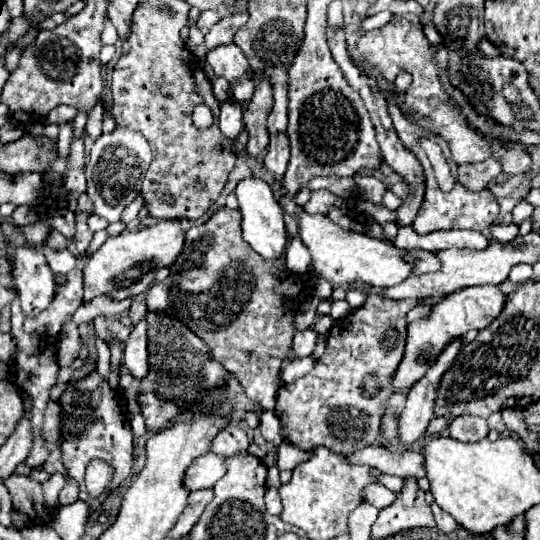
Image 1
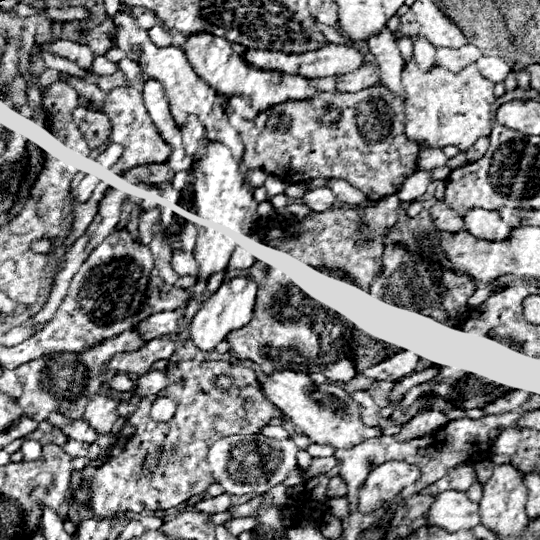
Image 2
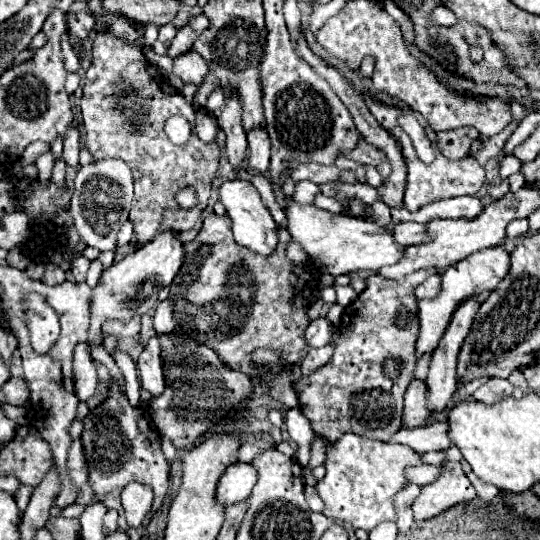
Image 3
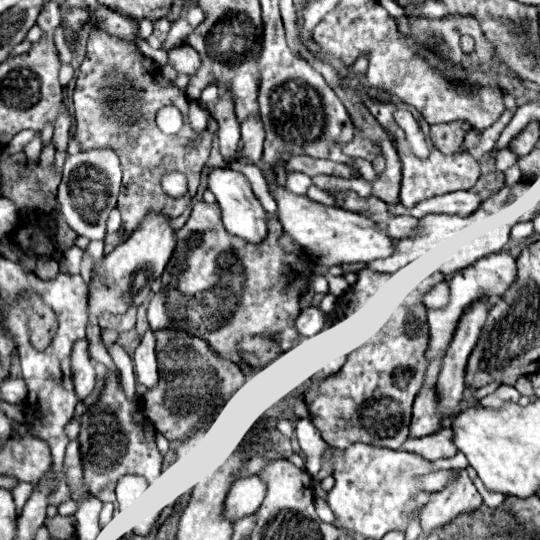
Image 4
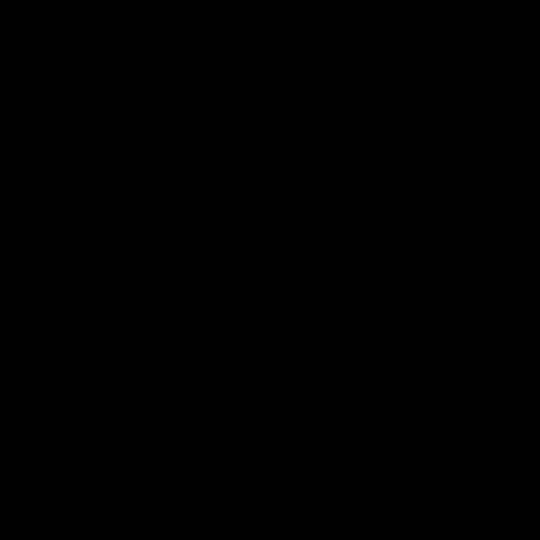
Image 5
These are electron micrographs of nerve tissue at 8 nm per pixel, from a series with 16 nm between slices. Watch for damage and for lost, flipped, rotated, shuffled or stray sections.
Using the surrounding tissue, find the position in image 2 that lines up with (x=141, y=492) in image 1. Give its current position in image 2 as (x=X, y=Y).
(x=534, y=267)

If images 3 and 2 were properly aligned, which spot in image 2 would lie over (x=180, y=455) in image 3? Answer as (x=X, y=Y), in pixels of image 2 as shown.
(x=481, y=283)

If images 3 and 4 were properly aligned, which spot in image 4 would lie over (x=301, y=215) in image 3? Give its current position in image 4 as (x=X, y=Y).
(x=294, y=207)

